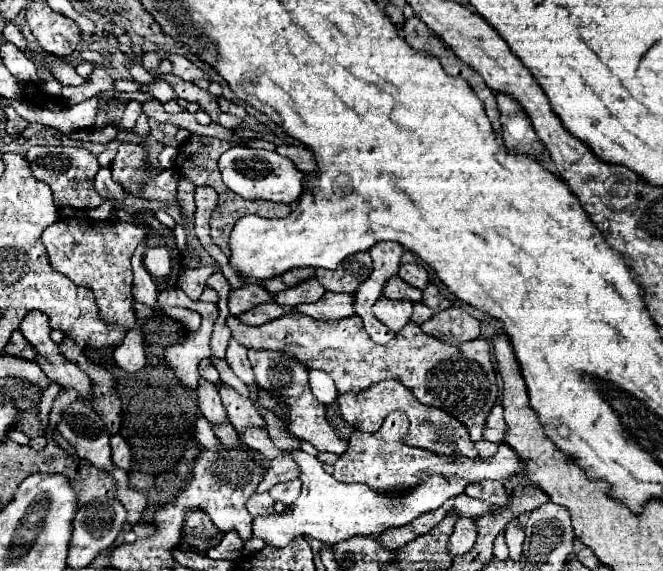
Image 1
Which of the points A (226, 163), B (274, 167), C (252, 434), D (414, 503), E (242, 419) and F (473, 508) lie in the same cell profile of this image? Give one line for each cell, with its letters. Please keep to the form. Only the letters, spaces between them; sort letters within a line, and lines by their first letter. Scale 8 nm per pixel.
A B
C
D
E
F

